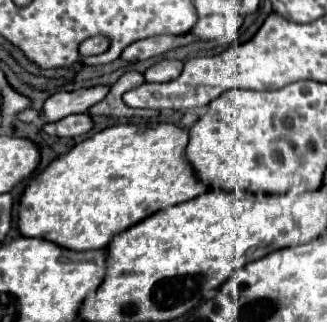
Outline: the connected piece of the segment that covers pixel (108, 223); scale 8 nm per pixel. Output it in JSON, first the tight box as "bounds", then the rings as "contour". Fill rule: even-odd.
{"bounds":[18,123,208,249],"contour":[[[174,123],[146,129],[114,125],[94,133],[28,183],[18,207],[20,233],[44,237],[68,249],[102,249],[116,233],[208,189],[186,161],[186,145],[188,131]]]}

